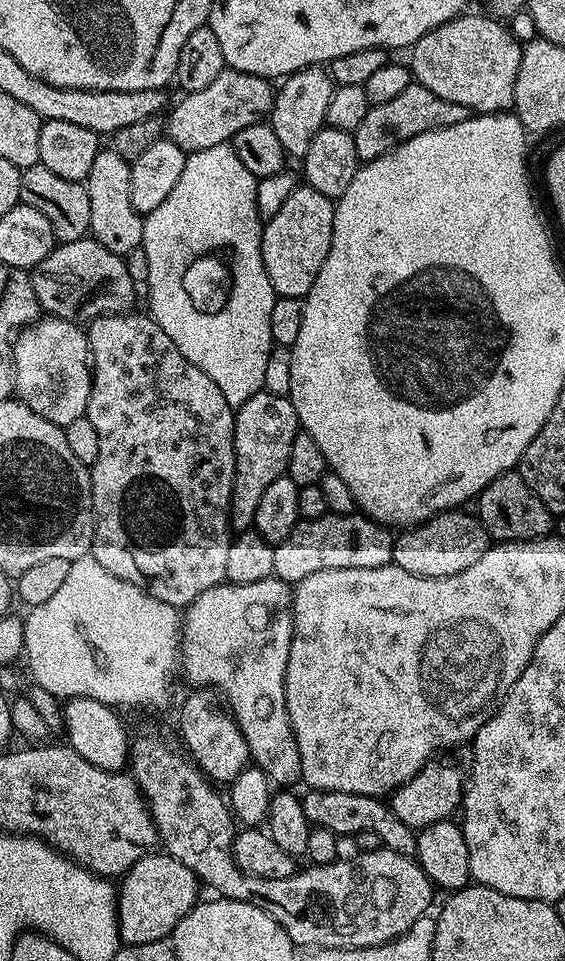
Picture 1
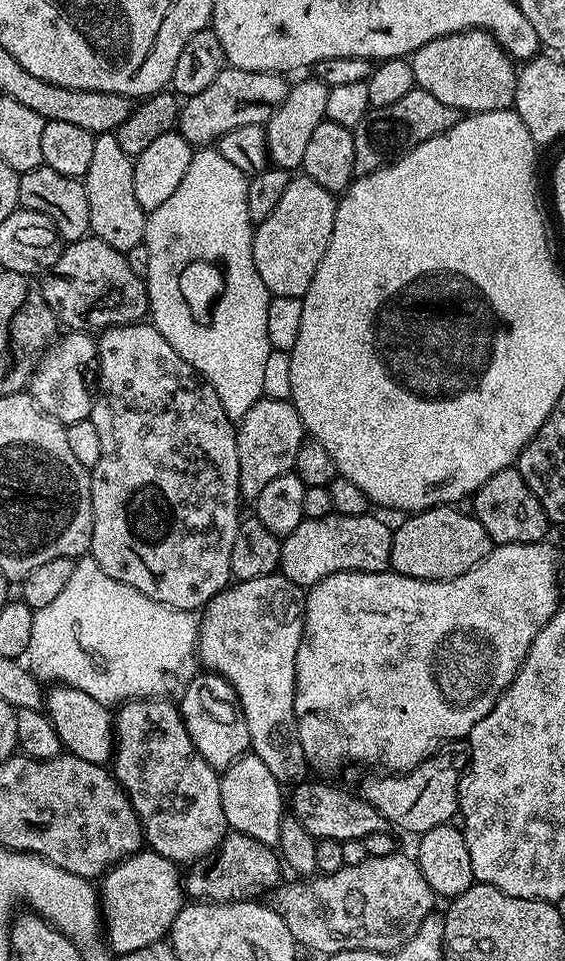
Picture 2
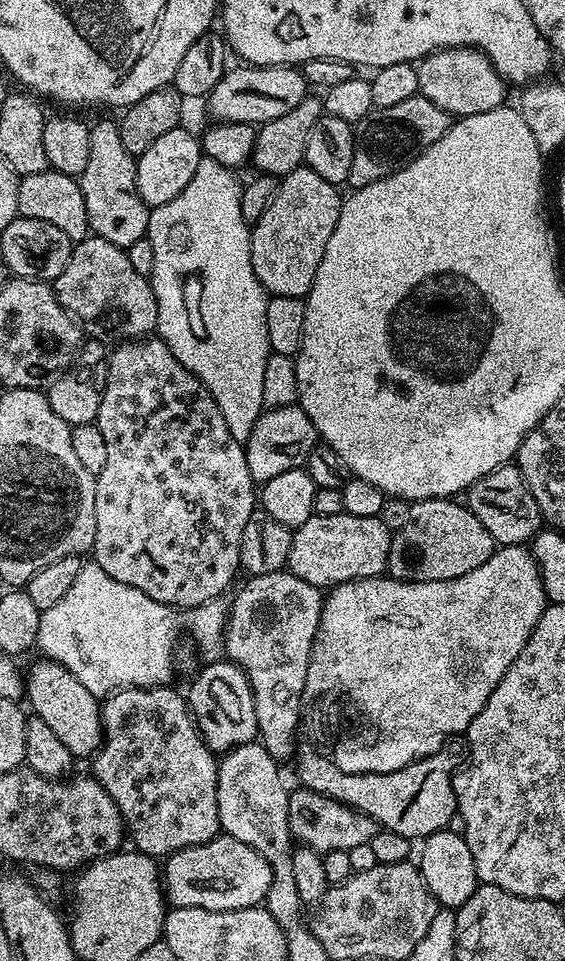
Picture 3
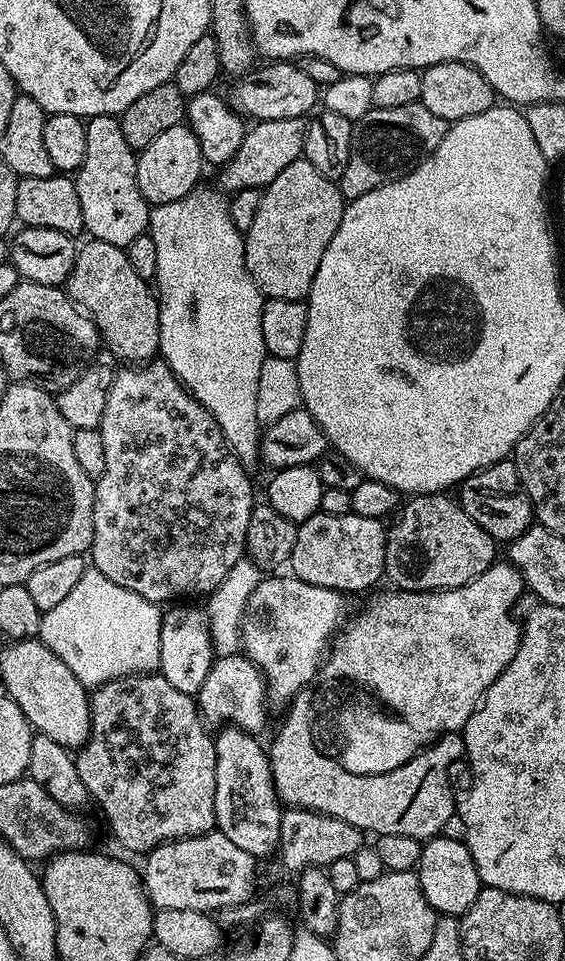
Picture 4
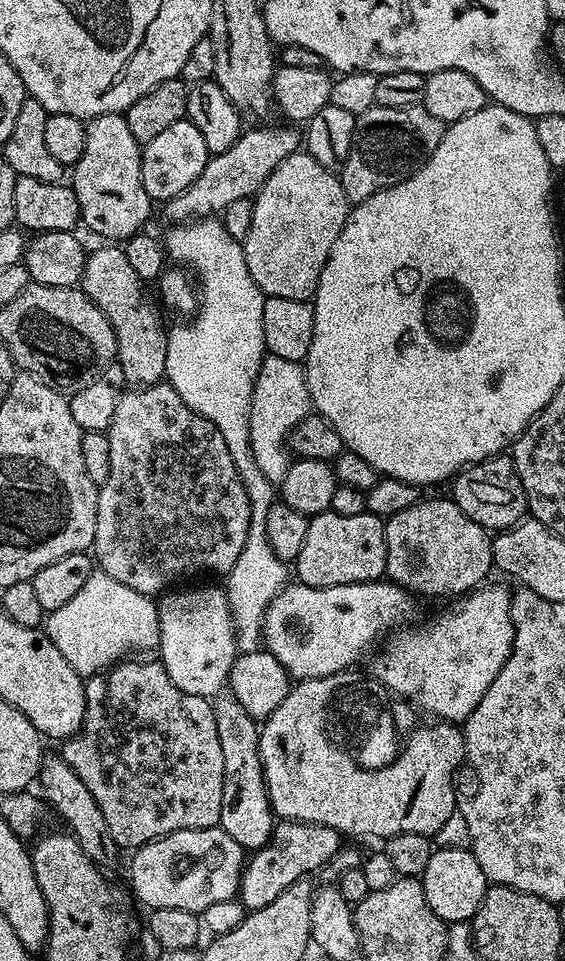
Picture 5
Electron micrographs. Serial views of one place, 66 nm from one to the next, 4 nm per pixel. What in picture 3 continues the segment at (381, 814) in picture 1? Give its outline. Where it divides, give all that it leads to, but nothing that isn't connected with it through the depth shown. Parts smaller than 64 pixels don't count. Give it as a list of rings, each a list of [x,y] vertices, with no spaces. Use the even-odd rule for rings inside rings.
[[[303,786],[293,787],[289,791],[288,825],[293,841],[297,845],[313,848],[315,852],[321,854],[334,850],[349,852],[354,846],[370,844],[378,831],[374,818]]]

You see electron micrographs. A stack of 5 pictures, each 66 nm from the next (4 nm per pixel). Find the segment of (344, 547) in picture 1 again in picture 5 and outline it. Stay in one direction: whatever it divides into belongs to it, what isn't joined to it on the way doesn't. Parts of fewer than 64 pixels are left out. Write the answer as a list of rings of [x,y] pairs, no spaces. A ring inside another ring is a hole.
[[[329,510],[311,517],[294,567],[295,579],[315,588],[365,584],[381,579],[388,570],[384,520],[367,510],[362,514],[338,514]]]

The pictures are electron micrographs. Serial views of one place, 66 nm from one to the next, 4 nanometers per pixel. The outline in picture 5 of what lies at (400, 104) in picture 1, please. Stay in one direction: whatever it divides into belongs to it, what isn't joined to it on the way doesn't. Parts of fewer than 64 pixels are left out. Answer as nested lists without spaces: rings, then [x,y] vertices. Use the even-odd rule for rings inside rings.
[[[422,106],[402,110],[375,107],[357,116],[350,154],[338,170],[340,185],[346,190],[349,205],[361,204],[366,198],[413,176],[428,161],[430,154],[438,150],[445,127]]]

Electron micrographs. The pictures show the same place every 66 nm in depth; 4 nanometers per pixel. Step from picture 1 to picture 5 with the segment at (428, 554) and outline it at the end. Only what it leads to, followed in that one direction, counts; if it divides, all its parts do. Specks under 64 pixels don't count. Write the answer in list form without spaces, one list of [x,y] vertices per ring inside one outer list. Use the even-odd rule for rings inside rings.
[[[422,498],[414,506],[387,517],[384,520],[384,537],[387,579],[417,597],[459,598],[481,587],[489,579],[488,571],[492,572],[494,568],[493,537],[489,529],[466,518],[451,498]]]

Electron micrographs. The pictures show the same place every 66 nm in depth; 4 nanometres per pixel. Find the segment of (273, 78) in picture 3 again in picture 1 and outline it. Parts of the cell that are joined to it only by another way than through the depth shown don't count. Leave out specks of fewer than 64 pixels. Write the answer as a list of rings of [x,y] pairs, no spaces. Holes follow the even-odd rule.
[[[225,67],[210,86],[185,92],[177,104],[175,101],[171,105],[167,113],[168,120],[166,116],[167,139],[173,140],[185,154],[229,143],[238,130],[246,130],[246,126],[261,123],[271,113],[274,88],[268,84],[271,83],[263,76]]]

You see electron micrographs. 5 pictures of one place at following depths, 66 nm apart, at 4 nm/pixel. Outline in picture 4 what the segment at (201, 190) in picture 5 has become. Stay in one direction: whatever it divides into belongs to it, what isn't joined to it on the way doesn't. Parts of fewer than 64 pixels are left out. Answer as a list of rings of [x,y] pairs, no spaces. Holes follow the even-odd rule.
[[[278,118],[253,123],[244,133],[238,154],[234,154],[234,158],[219,169],[219,187],[228,194],[243,188],[267,188],[274,178],[278,178],[278,174],[282,174],[282,170],[286,170],[286,166],[290,166],[290,162],[303,157],[305,127],[305,121],[301,118]]]

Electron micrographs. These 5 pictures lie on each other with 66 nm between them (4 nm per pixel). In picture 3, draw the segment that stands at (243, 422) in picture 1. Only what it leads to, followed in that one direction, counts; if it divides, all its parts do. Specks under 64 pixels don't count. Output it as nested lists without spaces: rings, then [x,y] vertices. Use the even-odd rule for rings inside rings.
[[[299,403],[270,408],[261,412],[254,422],[254,430],[250,430],[250,438],[243,441],[246,466],[253,481],[262,486],[270,478],[283,474],[286,470],[305,467],[310,458],[310,450],[314,450],[317,443],[314,422],[310,422],[310,418],[300,409]]]

